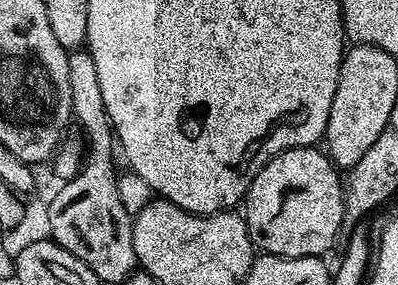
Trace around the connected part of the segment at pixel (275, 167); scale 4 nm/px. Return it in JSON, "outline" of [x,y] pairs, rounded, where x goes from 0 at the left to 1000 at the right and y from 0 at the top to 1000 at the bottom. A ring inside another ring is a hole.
{"outline":[[[802,516],[719,523],[696,544],[636,628],[616,695],[616,772],[631,849],[643,877],[681,888],[688,902],[809,905],[842,860],[842,828],[862,782],[862,635],[854,596],[819,533]]]}

